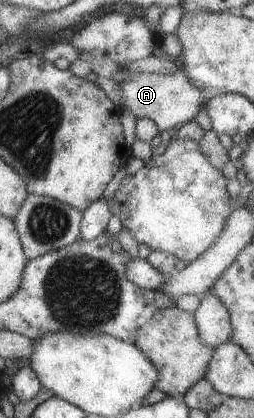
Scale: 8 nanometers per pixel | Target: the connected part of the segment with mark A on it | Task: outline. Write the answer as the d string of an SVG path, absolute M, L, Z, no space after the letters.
M179 71L162 75L156 73L127 72L128 77L122 85L118 86L121 93L120 107L128 110L138 118L148 117L156 123L159 132L170 130L173 132L177 127L194 120L194 116L202 107L206 108L209 97L204 97L195 86L188 82L187 75Z

